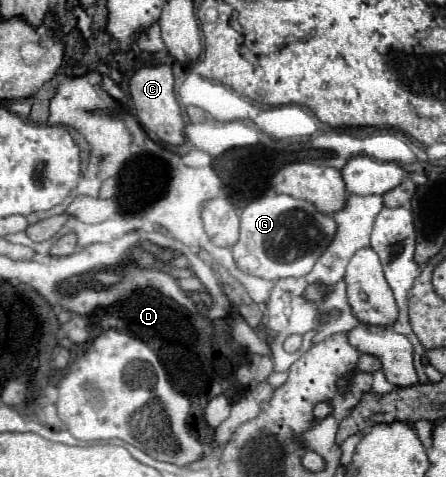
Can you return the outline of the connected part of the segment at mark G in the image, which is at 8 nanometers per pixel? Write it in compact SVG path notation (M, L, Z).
M265 194L243 210L241 238L231 252L243 272L265 280L305 276L313 270L317 258L329 248L335 232L337 224L333 218L325 212L319 212L311 202L285 194Z

